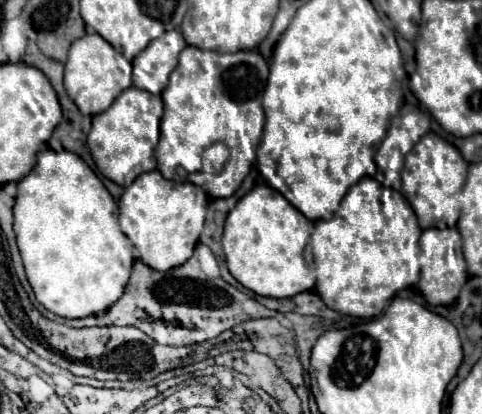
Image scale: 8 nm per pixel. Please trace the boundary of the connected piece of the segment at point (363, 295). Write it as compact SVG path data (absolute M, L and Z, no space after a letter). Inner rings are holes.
M363 177L357 185L349 189L333 219L315 223L315 231L311 235L311 247L313 247L315 267L317 267L315 291L319 293L319 297L329 309L339 311L343 315L363 317L363 319L381 315L387 301L391 301L397 291L413 286L418 288L419 237L421 237L421 229L417 225L417 217L411 205L407 203L407 199L399 191L381 187L373 177Z

